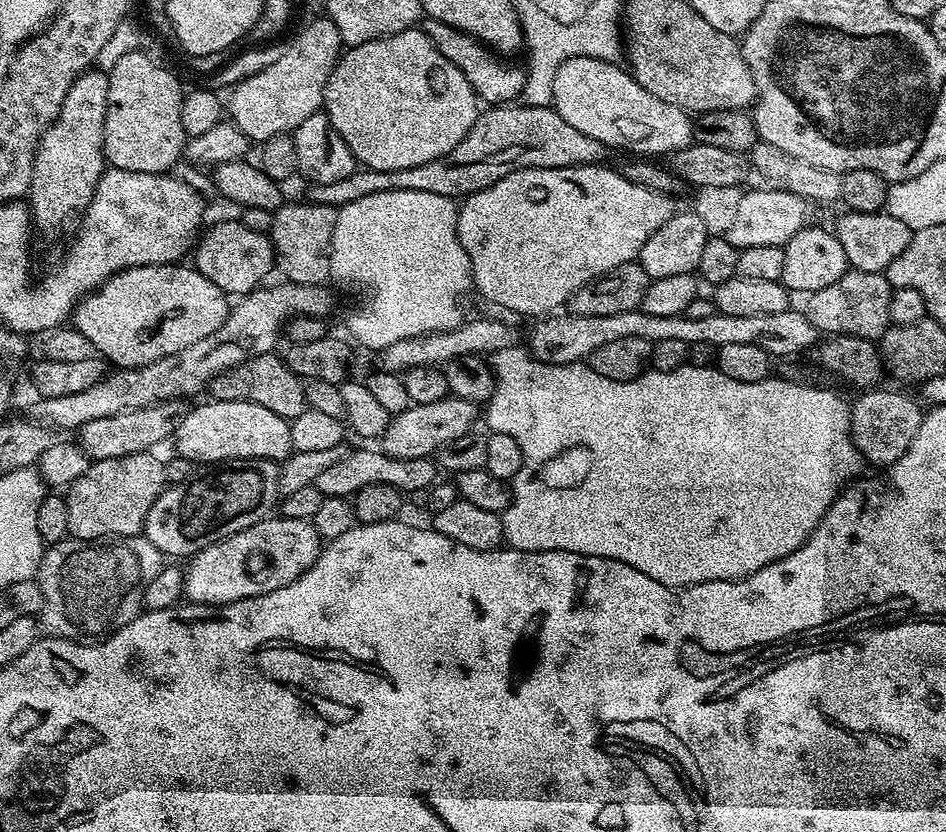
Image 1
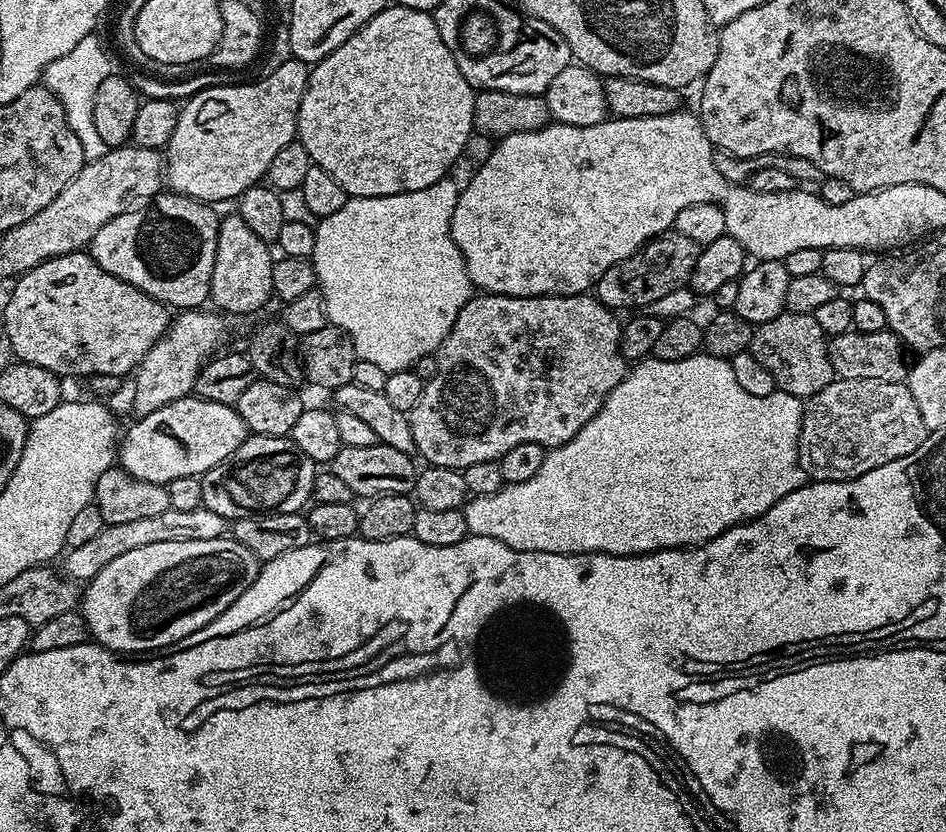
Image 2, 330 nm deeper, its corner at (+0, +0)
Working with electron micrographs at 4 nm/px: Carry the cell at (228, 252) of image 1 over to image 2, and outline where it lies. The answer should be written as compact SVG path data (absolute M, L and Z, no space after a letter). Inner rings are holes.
M171 190L161 191L142 210L130 210L130 214L118 214L118 218L110 218L106 226L93 234L90 255L98 266L102 266L102 270L114 274L114 278L125 280L150 298L167 304L169 309L203 309L212 295L210 278L214 274L214 254L218 250L221 217L216 216L216 211L213 205L202 200L195 200Z

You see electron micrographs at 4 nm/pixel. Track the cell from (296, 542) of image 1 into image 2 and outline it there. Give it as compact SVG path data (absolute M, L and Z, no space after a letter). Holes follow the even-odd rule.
M231 535L210 538L206 542L153 542L138 550L129 550L122 558L114 558L110 566L102 570L94 579L87 581L78 611L83 616L87 635L103 648L121 654L147 654L161 648L171 648L182 638L202 630L218 614L222 614L258 578L262 562L254 550L246 550L242 542L233 540Z

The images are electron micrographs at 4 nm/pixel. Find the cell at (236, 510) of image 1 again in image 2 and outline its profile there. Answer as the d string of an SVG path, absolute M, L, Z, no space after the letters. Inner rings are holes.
M252 434L230 458L218 462L218 466L200 477L204 507L222 514L229 522L240 520L245 514L300 512L312 500L317 471L314 461L306 458L288 436Z

